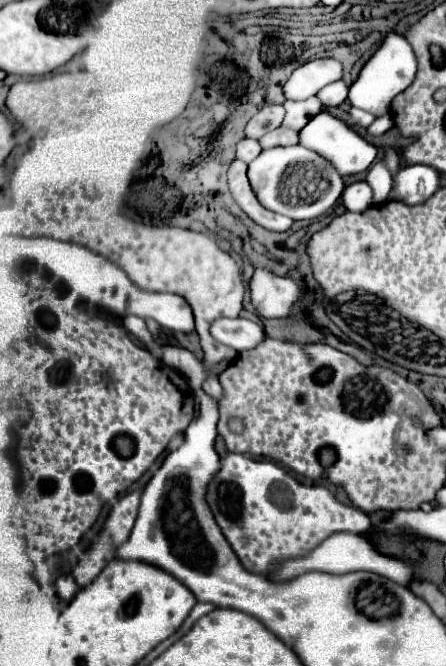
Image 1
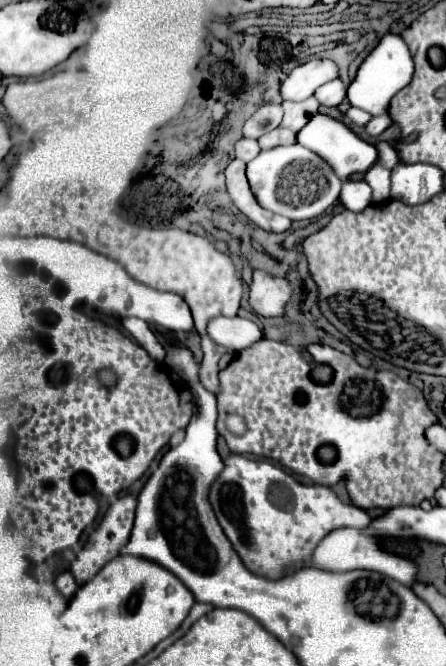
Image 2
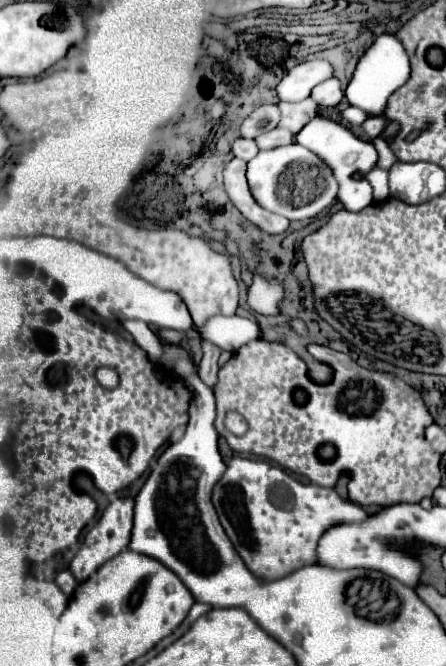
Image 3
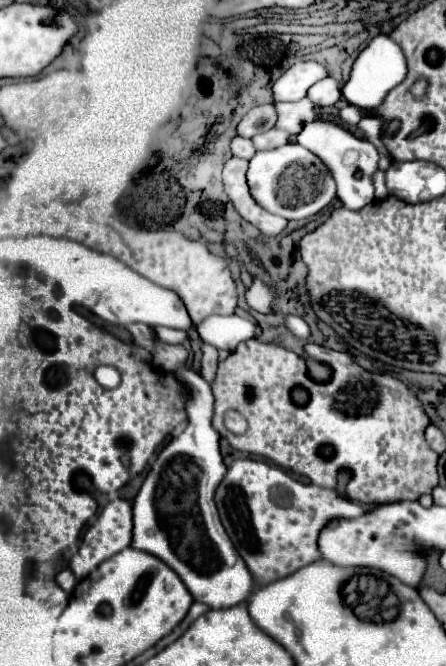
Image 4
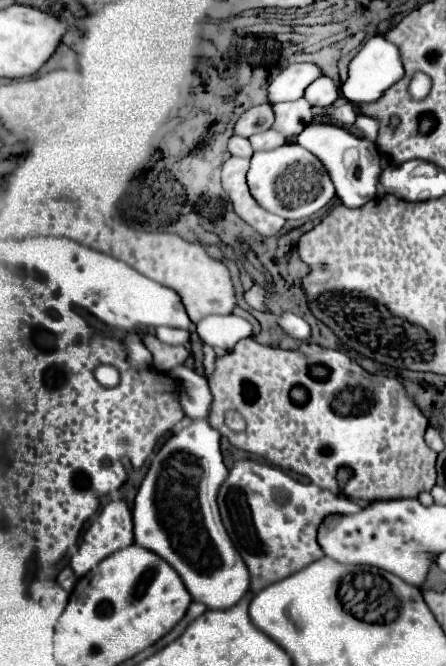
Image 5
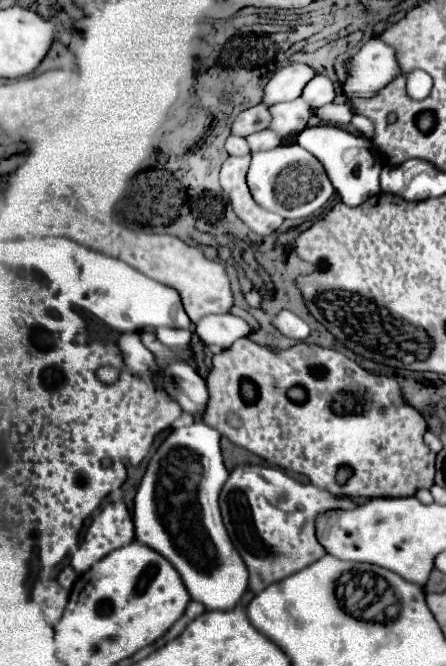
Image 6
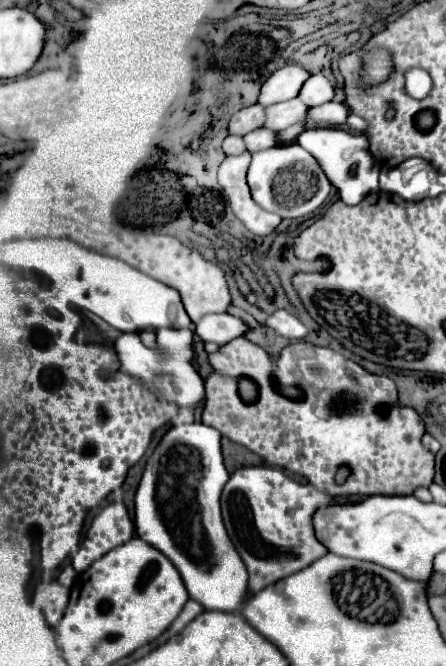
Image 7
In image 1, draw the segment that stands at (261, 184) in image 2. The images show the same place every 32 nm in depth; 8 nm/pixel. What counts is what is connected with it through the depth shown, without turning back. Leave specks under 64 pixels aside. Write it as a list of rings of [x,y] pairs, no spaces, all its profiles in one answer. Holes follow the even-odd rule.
[[[300,144],[262,150],[260,156],[248,164],[248,180],[264,208],[292,220],[314,220],[326,214],[336,204],[344,188],[344,180],[332,164]]]

